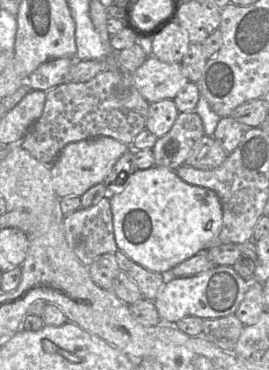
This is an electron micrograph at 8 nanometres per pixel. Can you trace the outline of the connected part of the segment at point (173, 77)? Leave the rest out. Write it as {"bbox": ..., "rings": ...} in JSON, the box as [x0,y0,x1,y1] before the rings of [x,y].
{"bbox":[131,55,188,103],"rings":[[[149,55],[144,63],[131,72],[139,93],[149,103],[163,99],[174,99],[188,83],[181,63],[167,63]]]}

